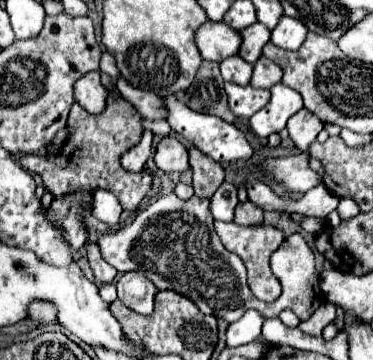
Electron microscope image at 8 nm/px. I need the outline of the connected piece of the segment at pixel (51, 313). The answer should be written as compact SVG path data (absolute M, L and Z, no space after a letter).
M33 301L27 309L29 323L53 323L57 321L57 307L51 301Z

